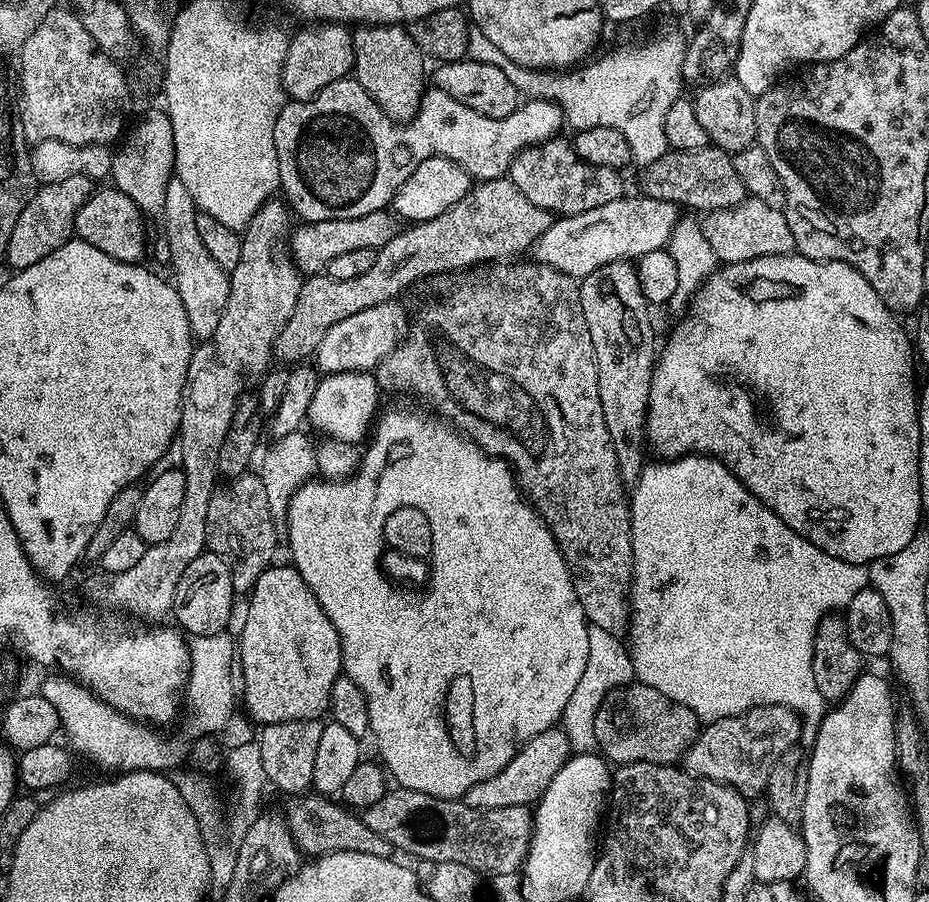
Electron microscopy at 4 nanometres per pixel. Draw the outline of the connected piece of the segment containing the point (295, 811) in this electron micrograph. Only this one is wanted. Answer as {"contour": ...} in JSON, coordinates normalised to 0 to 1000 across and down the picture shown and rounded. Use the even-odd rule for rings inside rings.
{"contour":[[[319,880],[311,887],[314,888],[310,891],[310,900],[308,899],[310,918],[324,946],[332,948],[333,945],[333,950],[336,951],[372,942],[381,942],[388,947],[423,948],[422,936],[416,933],[416,929],[411,929],[407,920],[398,920],[391,904],[384,902],[369,890],[343,880]]]}

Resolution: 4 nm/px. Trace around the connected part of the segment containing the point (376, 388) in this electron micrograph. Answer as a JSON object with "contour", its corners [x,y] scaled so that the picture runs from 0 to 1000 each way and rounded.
{"contour":[[[365,412],[358,417],[350,416],[334,442],[330,469],[337,470],[346,479],[346,484],[386,493],[397,487],[407,465],[411,452],[409,438],[411,431],[400,412]]]}

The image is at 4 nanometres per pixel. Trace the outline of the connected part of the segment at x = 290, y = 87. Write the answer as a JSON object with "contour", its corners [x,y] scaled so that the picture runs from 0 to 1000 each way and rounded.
{"contour":[[[340,24],[327,29],[320,40],[310,45],[308,69],[304,73],[304,91],[307,103],[315,111],[333,111],[351,95],[371,88],[381,75],[379,35],[369,27]]]}

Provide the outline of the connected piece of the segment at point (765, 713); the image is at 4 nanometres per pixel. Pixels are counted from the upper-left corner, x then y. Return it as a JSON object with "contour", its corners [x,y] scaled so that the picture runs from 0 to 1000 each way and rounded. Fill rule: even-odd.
{"contour":[[[846,783],[808,785],[797,794],[765,799],[736,835],[734,850],[744,860],[772,865],[802,885],[814,885],[823,877],[829,854],[837,840],[858,828],[862,820],[863,799],[855,787]]]}

